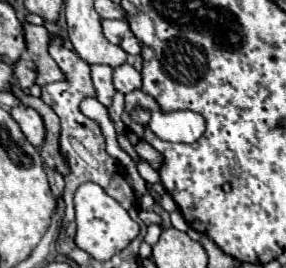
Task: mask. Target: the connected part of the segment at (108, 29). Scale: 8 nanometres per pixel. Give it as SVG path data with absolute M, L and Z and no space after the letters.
M102 20L102 30L112 44L120 44L120 40L130 34L130 26L126 20Z

